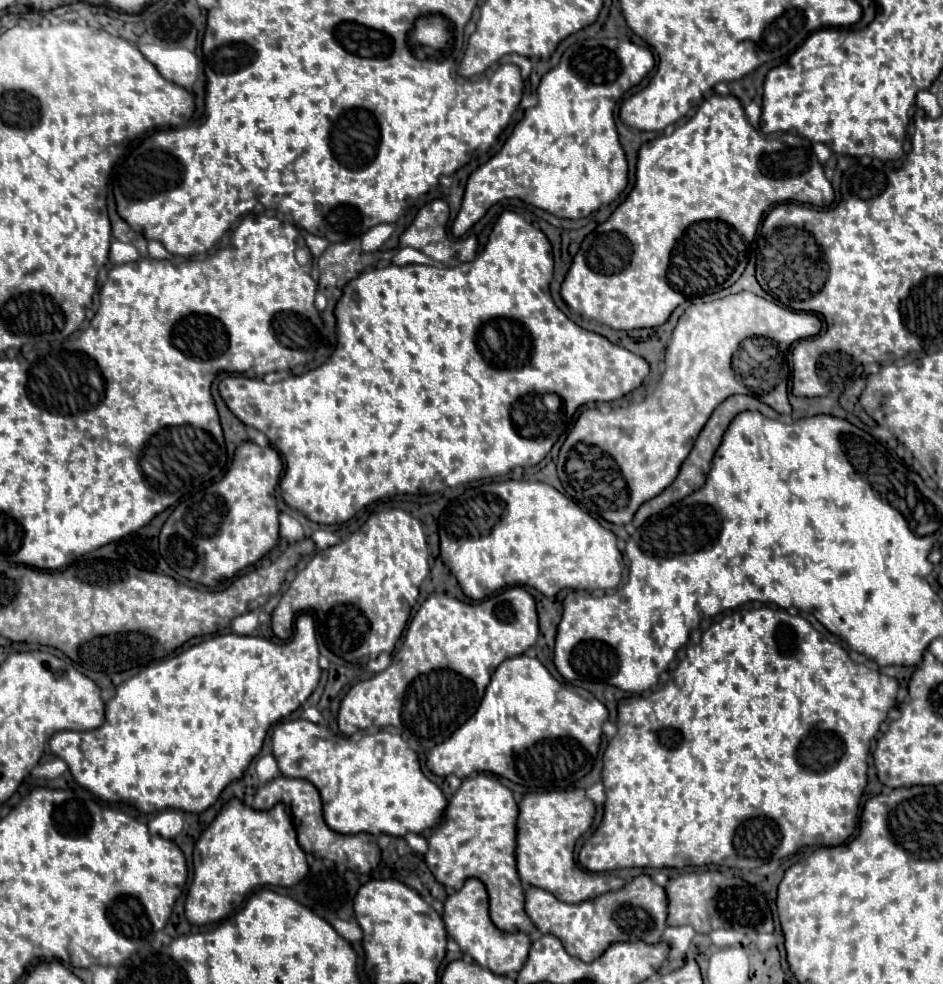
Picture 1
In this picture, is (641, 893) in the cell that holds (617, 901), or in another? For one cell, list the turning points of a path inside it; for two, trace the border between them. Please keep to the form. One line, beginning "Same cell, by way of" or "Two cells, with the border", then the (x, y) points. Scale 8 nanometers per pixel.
Same cell, by way of (630, 896)

